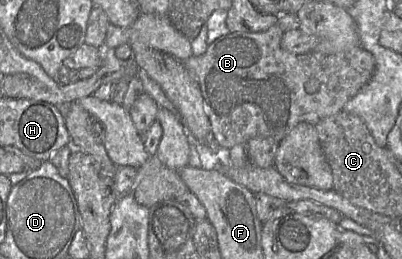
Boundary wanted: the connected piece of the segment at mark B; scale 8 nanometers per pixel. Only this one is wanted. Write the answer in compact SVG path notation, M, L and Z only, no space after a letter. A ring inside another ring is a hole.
M277 24L263 32L229 32L210 43L202 55L191 55L182 61L199 84L212 140L219 148L230 150L235 145L247 144L254 137L271 137L280 142L301 122L315 125L342 111L346 103L370 81L375 71L373 55L361 47L335 54L313 51L294 54L281 47L283 35L284 31ZM310 79L316 79L320 84L319 90L313 94L305 90Z

